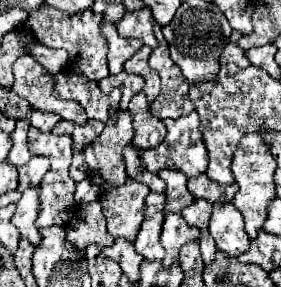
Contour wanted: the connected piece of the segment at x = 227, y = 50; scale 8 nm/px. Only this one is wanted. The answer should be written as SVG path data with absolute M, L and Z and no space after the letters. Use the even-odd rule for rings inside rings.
M232 31L230 39L228 39L228 43L226 43L226 47L224 47L222 55L220 55L220 63L222 63L222 65L228 65L228 63L234 63L234 65L238 65L238 67L248 67L248 65L250 65L250 61L248 61L248 57L244 55L244 51L236 45L240 37L242 37L240 31Z

